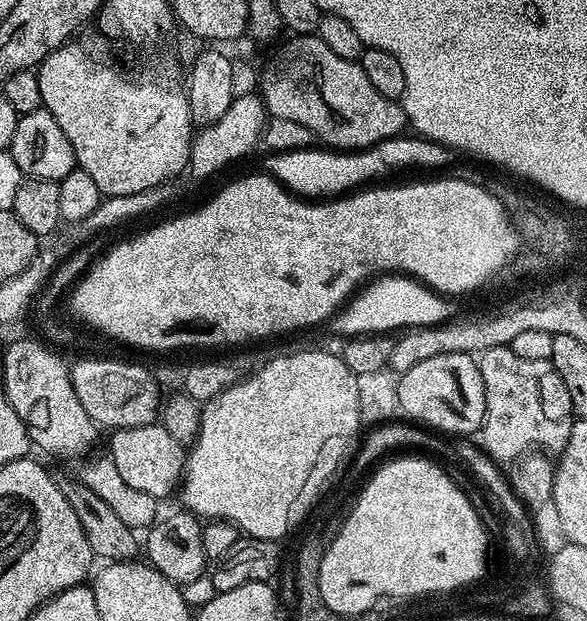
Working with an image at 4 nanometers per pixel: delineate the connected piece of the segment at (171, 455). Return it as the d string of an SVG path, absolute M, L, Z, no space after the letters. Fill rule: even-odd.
M153 423L117 429L111 434L107 452L110 454L114 467L118 467L118 475L134 491L146 491L146 495L163 499L177 492L184 476L186 449L164 429L163 424Z

